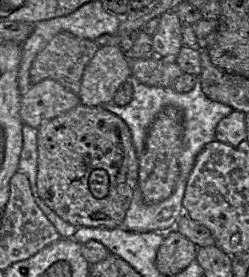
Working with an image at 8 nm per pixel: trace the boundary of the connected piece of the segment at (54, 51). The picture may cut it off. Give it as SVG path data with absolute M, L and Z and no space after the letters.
M59 33L34 59L30 81L54 80L78 95L84 69L99 49L96 40Z

